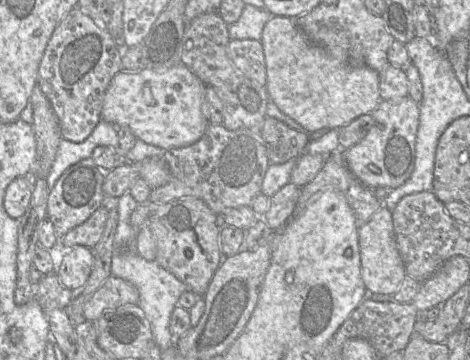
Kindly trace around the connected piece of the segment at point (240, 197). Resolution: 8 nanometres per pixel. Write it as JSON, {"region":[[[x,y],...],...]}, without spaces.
{"region":[[[209,124],[205,134],[197,142],[165,150],[161,157],[168,166],[170,179],[165,185],[151,191],[149,201],[165,204],[183,197],[196,197],[203,200],[215,214],[223,214],[225,211],[249,205],[251,200],[261,193],[262,180],[270,164],[261,134],[248,128],[228,130],[223,124]]]}

